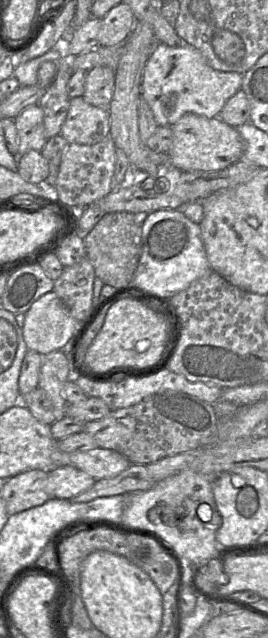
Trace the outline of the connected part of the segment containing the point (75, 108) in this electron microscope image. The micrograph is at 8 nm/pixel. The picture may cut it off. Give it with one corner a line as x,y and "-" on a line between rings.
83,97
72,98
60,134
68,143
96,144
110,136
109,111
87,103

